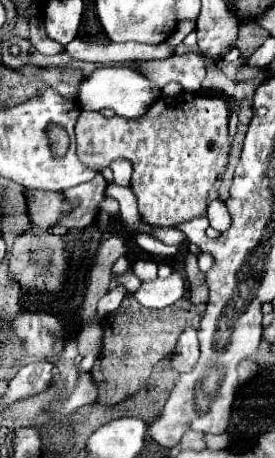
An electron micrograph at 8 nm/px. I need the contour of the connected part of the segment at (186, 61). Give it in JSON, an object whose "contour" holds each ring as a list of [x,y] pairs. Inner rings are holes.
{"contour":[[[184,53],[174,55],[162,61],[136,61],[136,69],[146,75],[158,89],[162,89],[170,81],[178,81],[184,91],[196,93],[200,91],[200,83],[206,73],[206,61],[200,53]]]}

